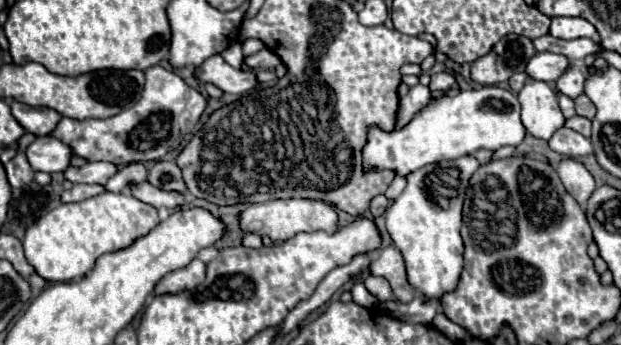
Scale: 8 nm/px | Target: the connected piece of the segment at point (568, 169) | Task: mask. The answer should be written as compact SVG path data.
M564 159L558 167L556 167L566 191L580 203L580 205L586 205L590 195L594 193L596 189L596 183L594 183L594 177L588 173L588 169L578 163L578 161L572 161L572 159Z

